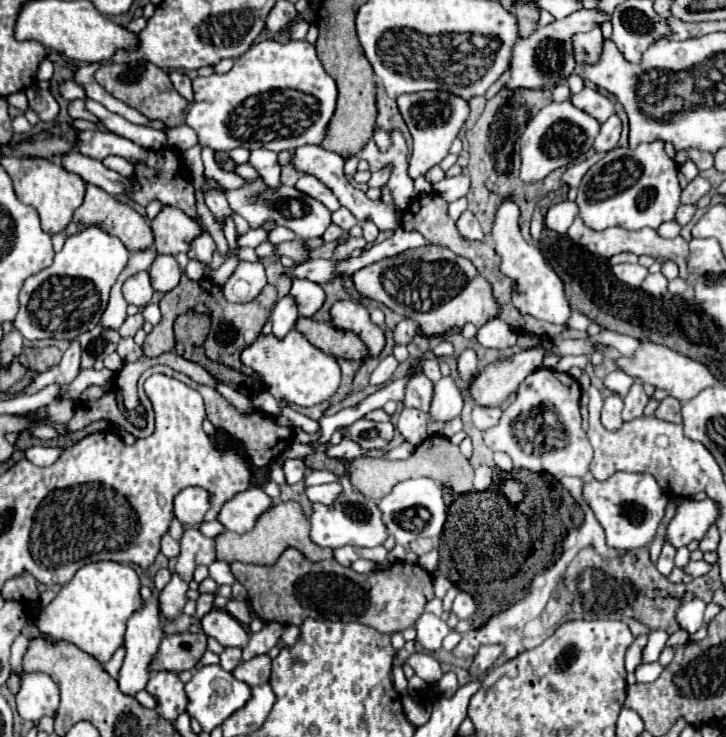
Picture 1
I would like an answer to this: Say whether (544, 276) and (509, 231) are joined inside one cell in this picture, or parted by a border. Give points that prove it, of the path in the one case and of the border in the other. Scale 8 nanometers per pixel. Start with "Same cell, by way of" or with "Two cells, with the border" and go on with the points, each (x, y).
Same cell, by way of (539, 270)

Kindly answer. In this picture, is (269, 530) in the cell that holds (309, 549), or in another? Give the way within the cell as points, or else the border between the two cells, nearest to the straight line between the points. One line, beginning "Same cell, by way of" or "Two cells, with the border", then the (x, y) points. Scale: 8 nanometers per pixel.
Same cell, by way of (289, 539)

